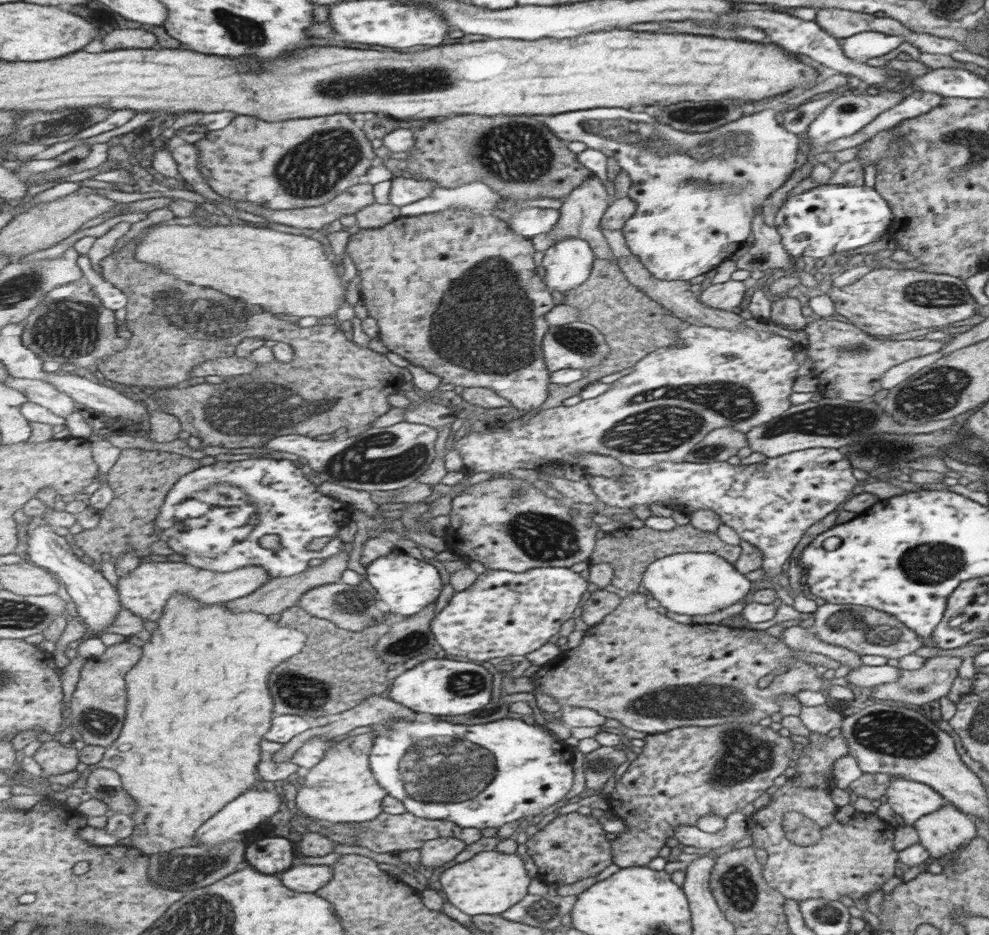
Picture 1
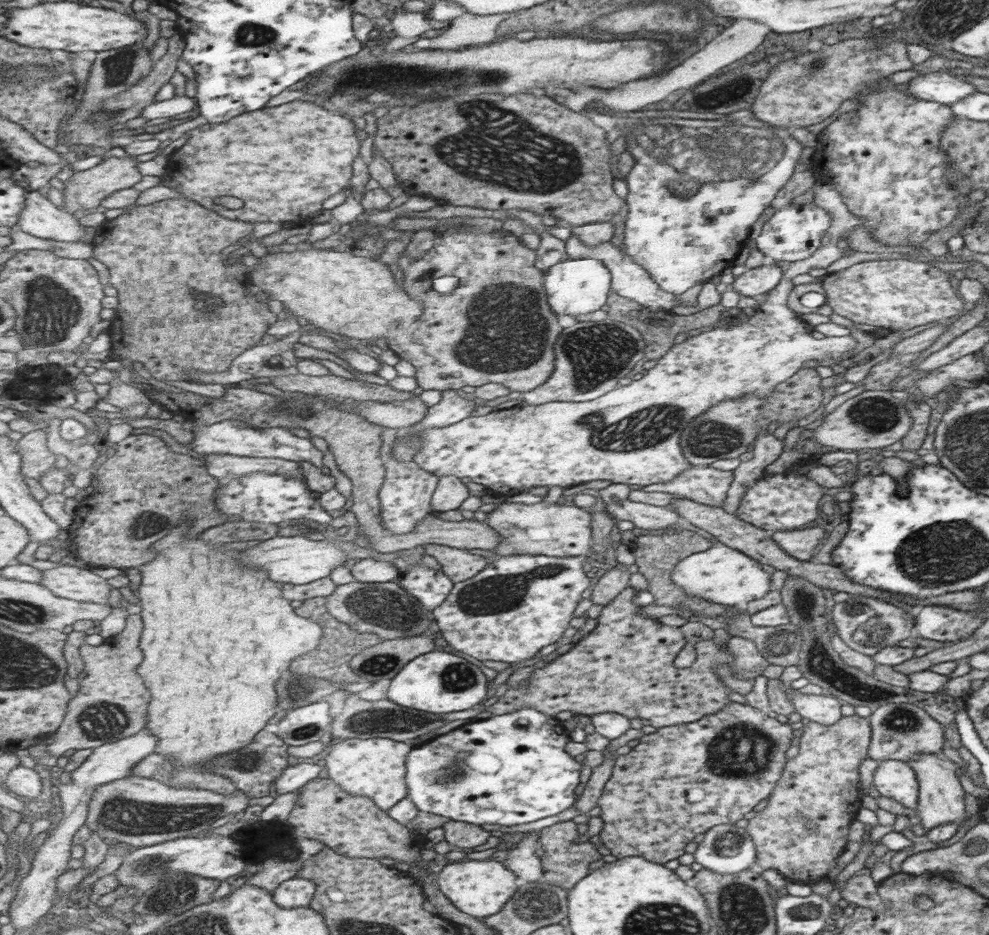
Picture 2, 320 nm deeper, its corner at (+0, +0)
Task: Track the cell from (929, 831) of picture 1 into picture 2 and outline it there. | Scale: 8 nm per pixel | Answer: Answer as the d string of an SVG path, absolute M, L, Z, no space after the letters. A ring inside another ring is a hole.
M943 754L917 755L908 760L908 765L916 774L918 782L918 797L916 810L920 818L920 824L923 829L927 830L933 827L945 824L945 822L953 822L955 818L959 818L963 814L965 802L963 802L963 790L959 786L959 780L955 776L955 764Z

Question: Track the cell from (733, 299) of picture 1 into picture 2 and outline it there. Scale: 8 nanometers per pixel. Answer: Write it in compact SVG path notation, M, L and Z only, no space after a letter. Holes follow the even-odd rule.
M772 261L746 271L737 276L728 288L738 292L743 298L751 301L757 299L764 292L769 292L780 283L783 269Z

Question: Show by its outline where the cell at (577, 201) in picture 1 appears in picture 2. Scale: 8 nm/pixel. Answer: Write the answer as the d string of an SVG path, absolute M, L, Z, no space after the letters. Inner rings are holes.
M571 234L564 245L568 258L571 260L577 260L577 257L597 257L597 260L604 261L605 268L608 268L609 272L612 273L612 289L615 294L633 300L634 303L641 304L642 307L648 308L655 314L667 313L678 305L676 295L661 290L646 270L635 264L628 254L619 251L617 245L611 244L610 241L602 242L597 246L587 246Z

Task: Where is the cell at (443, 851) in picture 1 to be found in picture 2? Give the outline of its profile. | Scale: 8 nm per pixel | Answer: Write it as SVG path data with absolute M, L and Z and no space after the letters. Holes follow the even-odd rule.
M446 822L442 828L445 830L445 840L452 849L468 851L479 844L485 844L489 838L489 831L481 829L480 825L468 822Z

